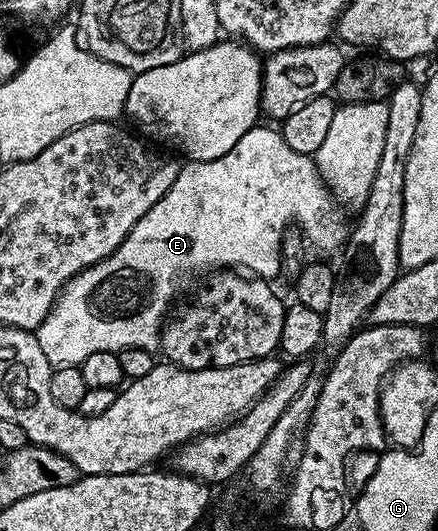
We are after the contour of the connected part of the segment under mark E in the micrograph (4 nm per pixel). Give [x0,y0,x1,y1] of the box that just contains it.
[36,128,348,367]

